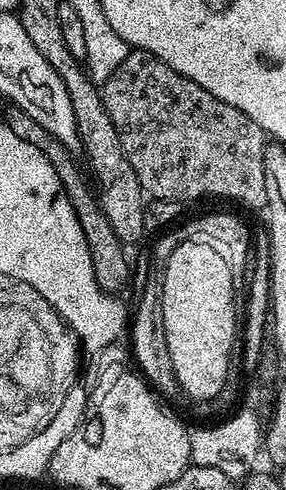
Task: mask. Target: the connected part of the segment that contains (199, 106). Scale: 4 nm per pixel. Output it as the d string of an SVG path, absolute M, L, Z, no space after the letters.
M137 49L131 50L124 57L123 63L108 77L105 83L101 84L100 90L104 101L104 109L108 109L108 117L112 117L112 125L116 125L116 137L120 137L124 157L128 157L128 165L132 165L132 170L135 171L143 192L151 200L167 199L170 203L185 205L189 199L202 199L205 195L219 195L222 199L235 199L236 202L243 203L246 207L265 208L264 153L268 146L268 136L266 132L260 129L260 125L256 125L256 121L252 121L252 117L240 113L240 109L236 109L236 105L228 105L228 101L220 101L220 97L212 97L212 93L208 93L208 89L196 85L196 81L176 73L176 69L172 69L152 53Z

